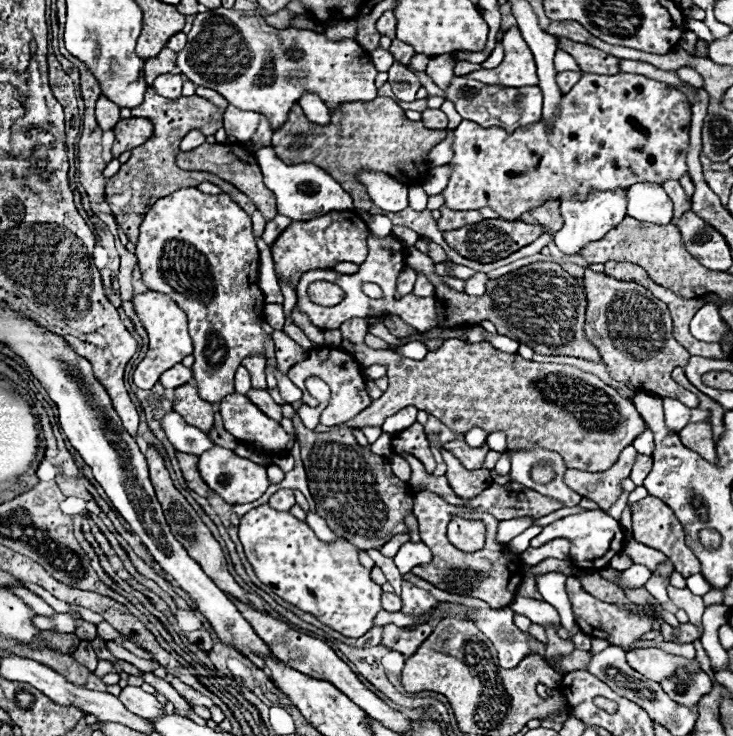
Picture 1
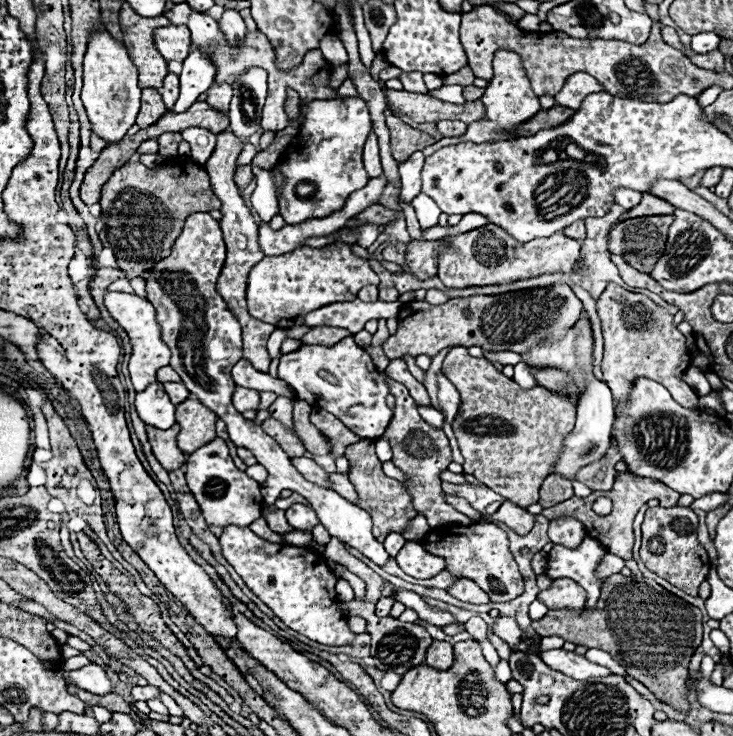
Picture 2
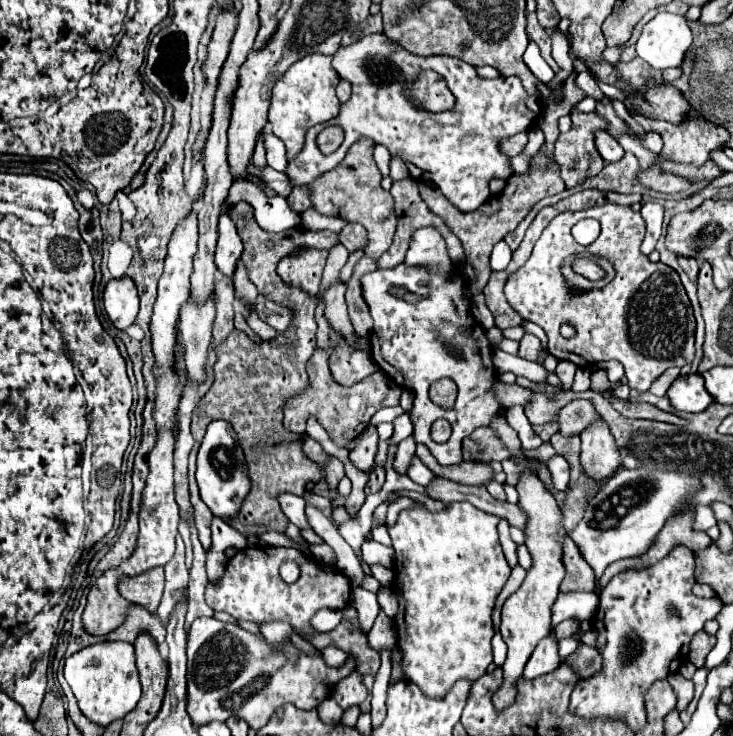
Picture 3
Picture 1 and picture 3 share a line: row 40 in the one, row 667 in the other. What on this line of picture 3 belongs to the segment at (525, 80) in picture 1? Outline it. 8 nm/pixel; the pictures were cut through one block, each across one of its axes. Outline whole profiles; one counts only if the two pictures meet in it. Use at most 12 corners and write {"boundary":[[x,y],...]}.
{"boundary":[[538,476],[518,482],[534,566],[502,608],[508,658],[492,702],[506,710],[550,634],[564,578],[560,510]]}

